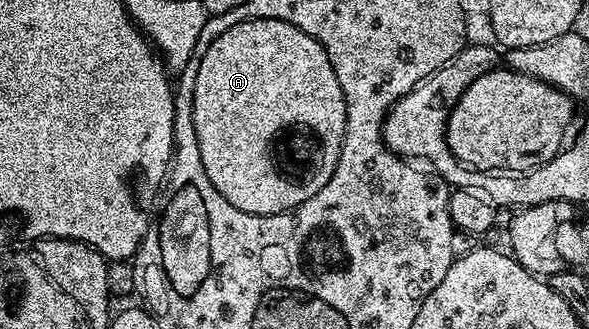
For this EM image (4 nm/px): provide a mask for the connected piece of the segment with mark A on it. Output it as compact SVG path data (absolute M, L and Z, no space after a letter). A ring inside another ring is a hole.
M249 18L240 24L232 24L232 28L228 28L228 32L216 36L216 40L212 40L212 44L208 44L208 52L204 52L204 56L197 59L197 64L192 120L196 124L196 140L200 144L200 160L204 164L204 172L208 174L208 180L212 180L216 192L220 192L220 196L224 196L224 200L228 200L228 204L232 204L232 208L240 208L240 212L249 214L293 212L300 204L304 204L304 200L316 196L316 192L320 192L320 188L324 188L324 184L328 184L328 180L336 168L346 131L344 92L340 88L340 80L336 80L336 72L322 45L300 28L296 28L284 20Z

